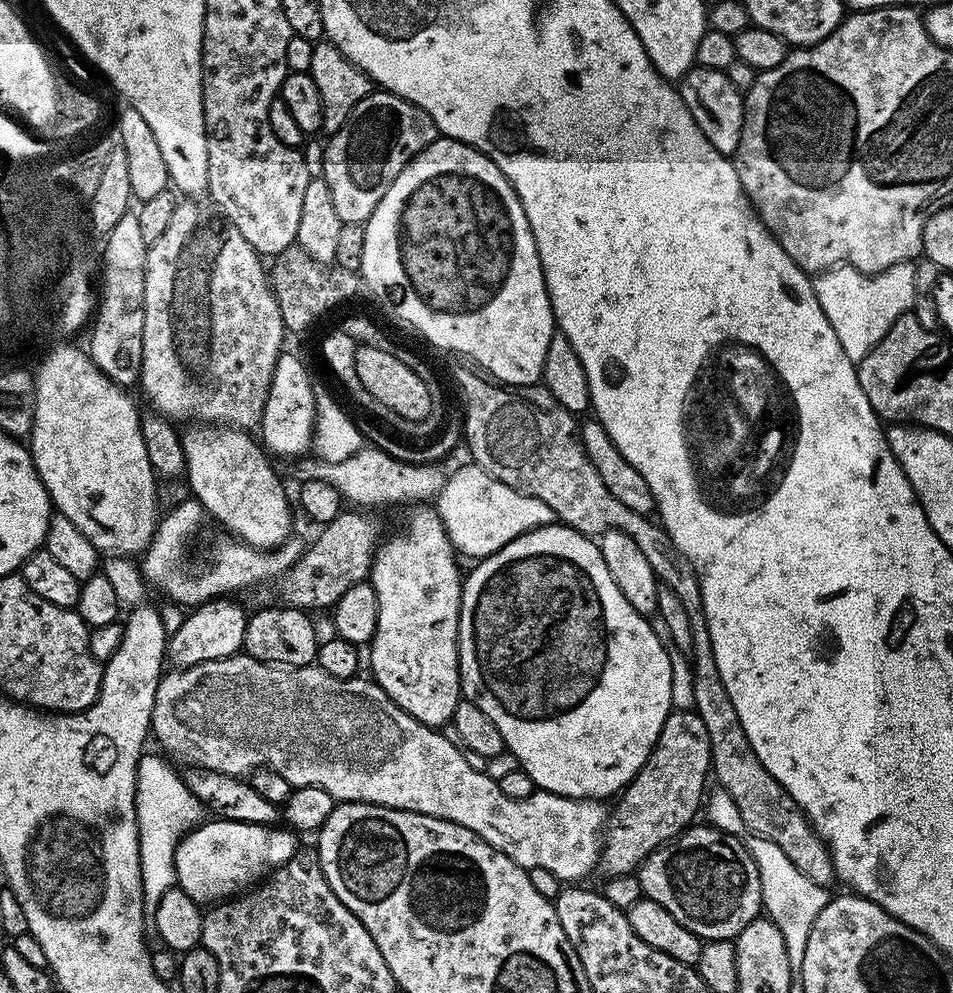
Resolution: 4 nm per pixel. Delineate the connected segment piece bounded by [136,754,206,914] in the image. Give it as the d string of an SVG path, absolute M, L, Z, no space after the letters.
M141 755L136 767L136 825L140 839L144 910L145 913L152 914L155 913L162 894L177 887L176 845L180 843L186 830L201 819L199 816L205 814L206 808L187 788L185 777L180 772L176 773L163 755L148 755Z

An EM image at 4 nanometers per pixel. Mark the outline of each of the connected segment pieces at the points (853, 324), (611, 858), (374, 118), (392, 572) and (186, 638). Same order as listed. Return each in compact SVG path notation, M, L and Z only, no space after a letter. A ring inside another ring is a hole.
M895 264L885 272L866 273L859 272L857 268L841 266L830 268L826 272L819 273L814 280L816 293L818 294L818 306L822 306L822 314L834 326L834 334L838 334L838 342L842 342L842 350L846 350L846 358L858 362L874 350L878 342L882 342L884 335L894 326L899 316L905 315L916 302L916 264Z
M673 710L668 713L666 722L658 734L656 749L650 754L650 758L638 770L638 774L627 788L619 793L615 801L616 809L606 820L606 827L602 832L600 846L599 867L605 868L608 876L626 876L635 873L644 859L655 848L661 848L663 844L670 844L677 836L681 835L697 819L696 811L701 811L706 800L704 783L710 780L712 767L712 747L710 746L710 734L706 734L706 722L694 710Z
M373 90L369 92L358 106L354 106L352 113L346 118L341 128L327 137L324 146L324 175L323 180L326 186L330 186L330 194L334 197L334 210L338 213L341 225L368 223L370 214L382 202L382 194L390 190L390 182L402 174L407 166L419 152L426 150L436 141L438 133L436 124L416 104L396 96L393 92Z
M416 506L412 510L413 512L408 516L408 525L404 528L405 536L392 536L385 544L383 541L377 547L376 555L372 557L370 583L378 598L378 626L376 627L376 633L370 645L370 651L372 653L369 656L367 653L366 660L367 663L368 660L372 663L371 679L382 690L386 690L386 694L390 694L390 698L398 707L406 710L406 714L410 714L418 722L426 725L427 728L440 730L451 721L454 710L459 706L462 699L462 693L460 691L460 590L462 587L462 571L460 572L459 566L456 565L458 553L452 547L450 538L442 526L440 515L436 513L435 507Z
M217 598L203 601L176 629L171 629L166 640L166 656L177 669L189 668L202 662L221 660L237 655L244 647L244 635L249 613L243 612L232 598Z

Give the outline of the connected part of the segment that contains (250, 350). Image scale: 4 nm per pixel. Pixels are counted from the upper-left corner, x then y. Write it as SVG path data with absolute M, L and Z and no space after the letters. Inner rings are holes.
M200 202L177 203L174 216L170 218L170 226L166 226L166 230L158 238L158 242L148 246L146 270L144 271L146 326L144 327L142 370L138 384L139 387L144 387L144 392L148 395L149 402L152 403L151 411L169 422L177 422L176 420L184 420L187 416L193 416L196 419L193 421L203 422L208 426L239 426L241 429L248 430L251 429L251 424L252 427L259 425L260 416L264 412L268 388L272 385L272 375L281 351L285 347L286 329L282 322L282 314L278 310L276 295L272 292L265 261L260 253L254 250L254 246L250 246L250 242L246 242L246 238L242 238L242 234L238 234L238 230L234 230L232 224L217 215L211 207L208 208L203 208Z

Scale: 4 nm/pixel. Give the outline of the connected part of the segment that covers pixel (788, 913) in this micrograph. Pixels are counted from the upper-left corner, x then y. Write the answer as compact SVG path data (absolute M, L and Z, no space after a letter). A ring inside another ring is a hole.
M747 833L743 839L747 852L754 858L758 866L759 884L762 886L763 902L761 907L765 915L782 931L783 941L786 943L790 968L798 974L802 968L806 943L809 941L810 930L818 914L832 899L831 889L823 884L812 882L783 853L770 839L762 839L752 833Z

